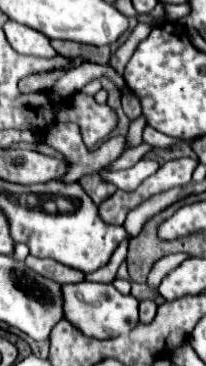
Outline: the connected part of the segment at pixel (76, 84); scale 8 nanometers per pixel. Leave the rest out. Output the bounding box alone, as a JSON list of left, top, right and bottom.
[57,62,125,97]

